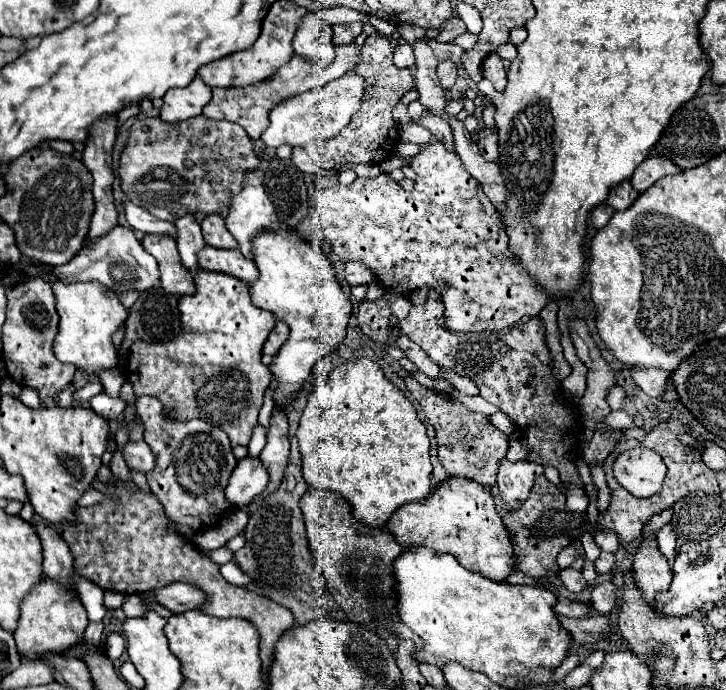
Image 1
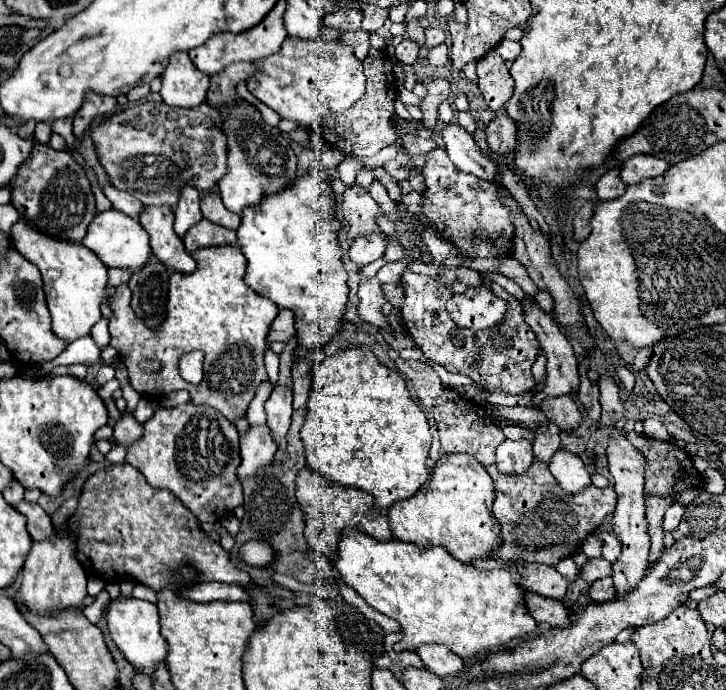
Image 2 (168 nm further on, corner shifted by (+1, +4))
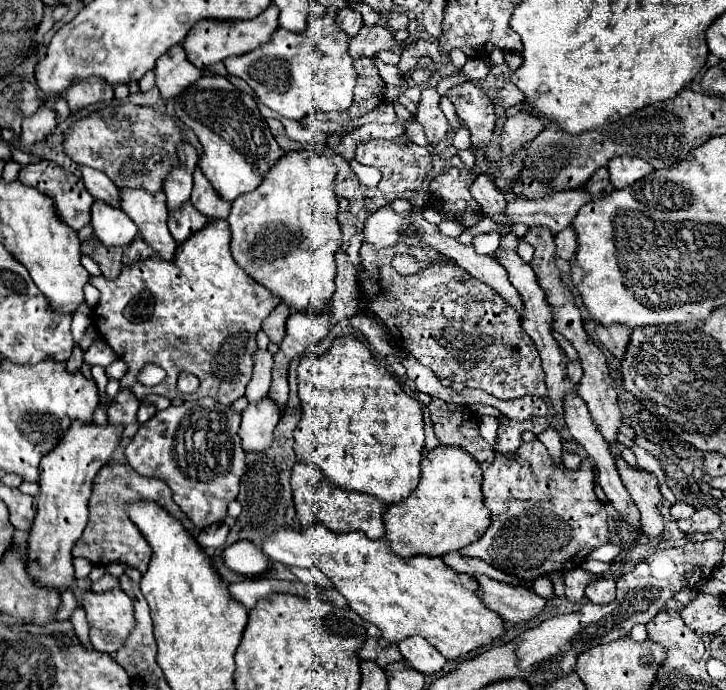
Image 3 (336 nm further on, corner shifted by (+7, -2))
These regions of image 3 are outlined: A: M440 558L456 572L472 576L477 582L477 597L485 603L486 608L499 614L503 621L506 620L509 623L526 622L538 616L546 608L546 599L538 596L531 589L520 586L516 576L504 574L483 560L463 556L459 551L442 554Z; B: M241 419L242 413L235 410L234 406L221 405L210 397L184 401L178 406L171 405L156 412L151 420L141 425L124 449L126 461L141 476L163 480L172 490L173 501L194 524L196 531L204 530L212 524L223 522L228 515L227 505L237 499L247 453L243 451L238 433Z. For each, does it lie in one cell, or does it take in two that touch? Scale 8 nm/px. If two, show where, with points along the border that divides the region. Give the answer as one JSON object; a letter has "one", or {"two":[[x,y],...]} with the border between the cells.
{"A":{"two":[[472,576],[482,573],[506,583],[518,584]]},"B":"one"}

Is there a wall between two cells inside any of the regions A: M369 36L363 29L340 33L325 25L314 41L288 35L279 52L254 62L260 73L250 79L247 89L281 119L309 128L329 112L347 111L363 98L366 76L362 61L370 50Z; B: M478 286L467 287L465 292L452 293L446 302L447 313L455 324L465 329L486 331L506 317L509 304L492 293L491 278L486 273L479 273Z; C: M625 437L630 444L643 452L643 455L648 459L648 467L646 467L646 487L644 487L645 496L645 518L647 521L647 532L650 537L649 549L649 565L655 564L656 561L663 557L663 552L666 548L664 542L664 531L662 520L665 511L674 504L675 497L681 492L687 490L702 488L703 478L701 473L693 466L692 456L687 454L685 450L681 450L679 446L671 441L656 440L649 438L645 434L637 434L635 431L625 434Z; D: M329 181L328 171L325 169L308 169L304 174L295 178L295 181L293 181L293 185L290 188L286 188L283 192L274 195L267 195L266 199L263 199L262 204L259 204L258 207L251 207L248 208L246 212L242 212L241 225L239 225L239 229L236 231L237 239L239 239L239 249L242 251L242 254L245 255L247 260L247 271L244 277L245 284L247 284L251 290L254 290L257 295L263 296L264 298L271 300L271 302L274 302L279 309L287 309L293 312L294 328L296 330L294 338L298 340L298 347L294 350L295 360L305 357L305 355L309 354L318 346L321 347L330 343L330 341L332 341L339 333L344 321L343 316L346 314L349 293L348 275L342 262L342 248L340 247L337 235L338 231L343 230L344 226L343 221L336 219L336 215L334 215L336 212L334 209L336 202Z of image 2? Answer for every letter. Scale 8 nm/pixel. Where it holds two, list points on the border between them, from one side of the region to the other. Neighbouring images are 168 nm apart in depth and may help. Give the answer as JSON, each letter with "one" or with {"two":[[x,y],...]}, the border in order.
{"A":{"two":[[340,33],[337,39],[348,45],[361,61]]},"B":"one","C":{"two":[[646,494],[661,494],[675,495]]},"D":"one"}

